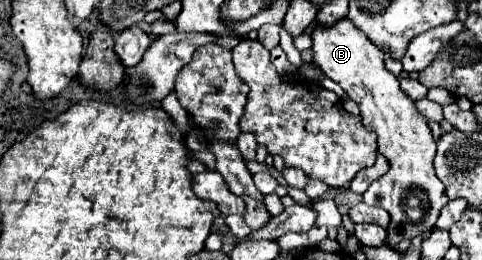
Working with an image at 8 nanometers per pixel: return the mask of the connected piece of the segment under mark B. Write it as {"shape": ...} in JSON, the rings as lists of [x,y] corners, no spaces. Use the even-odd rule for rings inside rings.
{"shape":[[[348,18],[330,28],[318,24],[318,28],[312,32],[312,40],[314,64],[328,78],[340,84],[348,98],[360,106],[364,126],[376,134],[378,152],[386,156],[390,164],[388,172],[364,192],[364,202],[368,206],[382,206],[388,210],[390,244],[412,240],[412,236],[422,236],[422,232],[434,228],[440,208],[448,202],[444,186],[434,174],[432,160],[436,154],[436,140],[432,138],[428,122],[418,112],[414,100],[400,90],[398,78],[386,70],[380,48],[376,48]]]}

